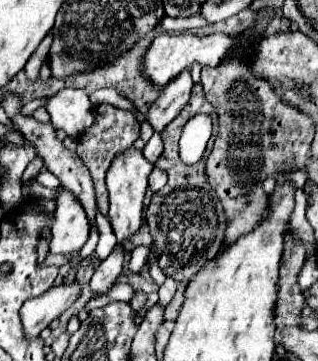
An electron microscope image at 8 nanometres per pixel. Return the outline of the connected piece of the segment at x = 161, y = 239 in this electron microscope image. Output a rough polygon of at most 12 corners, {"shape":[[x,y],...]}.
{"shape":[[194,87],[162,131],[168,183],[146,223],[158,267],[188,281],[222,247],[226,217],[204,163],[186,165],[188,119],[216,116]]}

